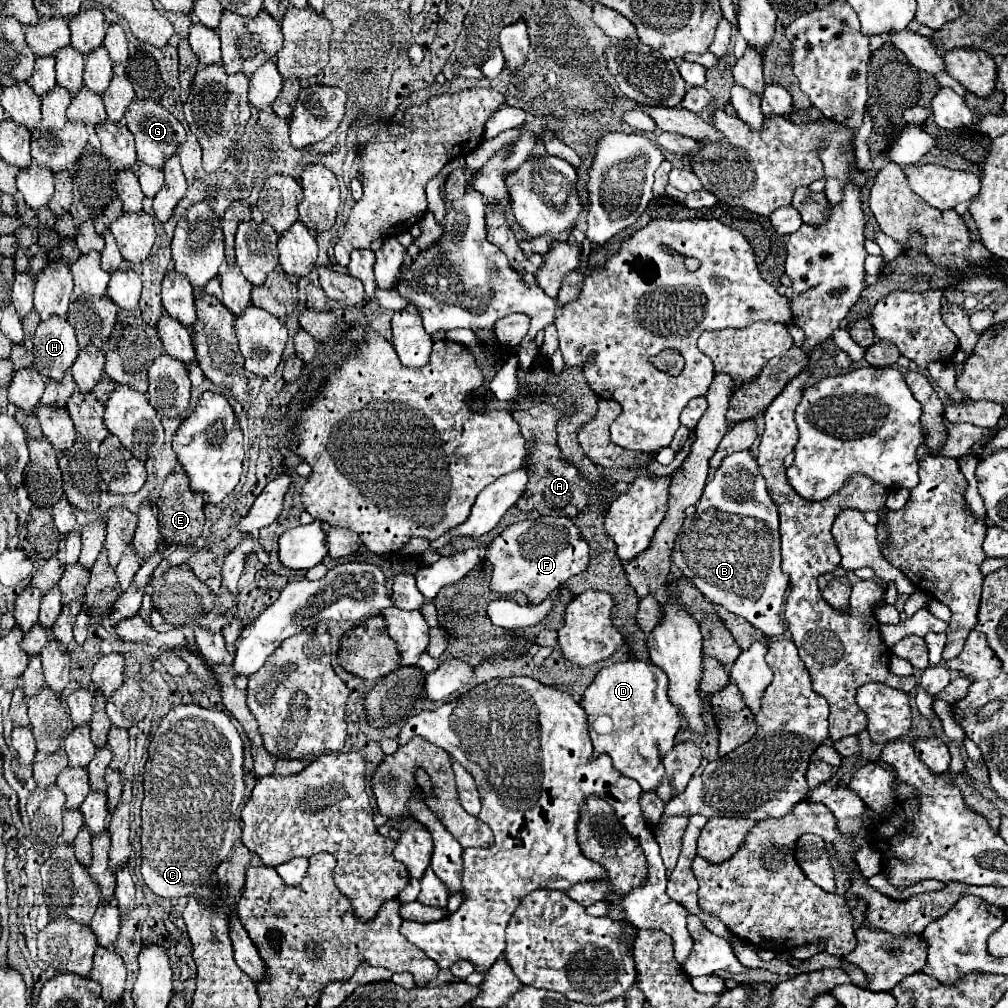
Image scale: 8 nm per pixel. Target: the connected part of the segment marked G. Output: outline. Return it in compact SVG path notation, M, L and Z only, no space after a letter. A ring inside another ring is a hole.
M134 100L126 108L124 118L126 118L128 130L134 134L134 140L136 140L136 154L144 164L162 168L164 160L168 160L168 156L172 156L172 152L178 152L180 144L184 142L186 134L184 134L182 122L178 122L168 110L164 110L154 100Z

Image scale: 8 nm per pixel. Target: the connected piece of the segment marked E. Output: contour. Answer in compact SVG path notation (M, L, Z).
M176 466L174 472L166 478L156 506L158 506L160 534L164 540L168 540L170 544L174 544L174 542L190 544L200 536L200 532L204 528L204 512L202 512L204 498L200 496L200 492L192 492L192 488L188 484L188 474L184 472L184 468Z

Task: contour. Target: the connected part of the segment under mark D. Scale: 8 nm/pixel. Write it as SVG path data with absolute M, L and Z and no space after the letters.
M626 660L602 668L602 672L598 672L598 676L586 688L580 706L588 712L590 738L596 752L594 756L598 758L600 754L608 754L612 758L614 768L622 776L634 778L644 792L654 792L664 776L662 758L668 750L672 750L674 736L680 730L678 708L668 700L668 678L664 678L664 672L656 664L640 662L640 660Z

